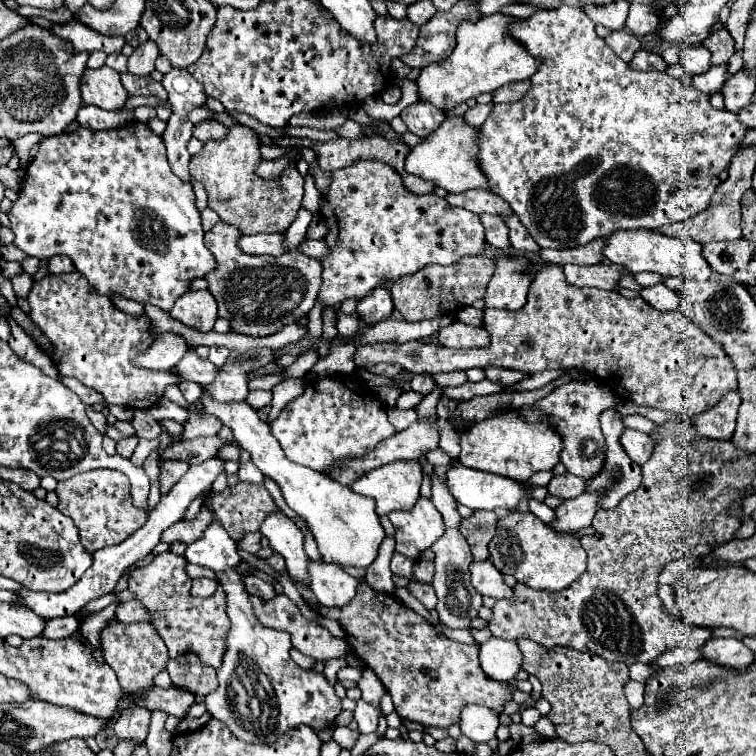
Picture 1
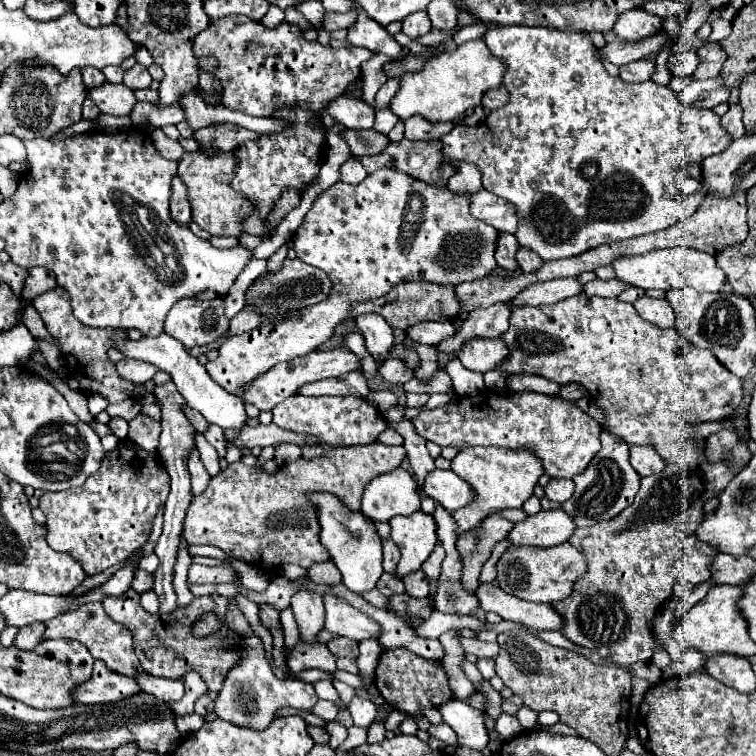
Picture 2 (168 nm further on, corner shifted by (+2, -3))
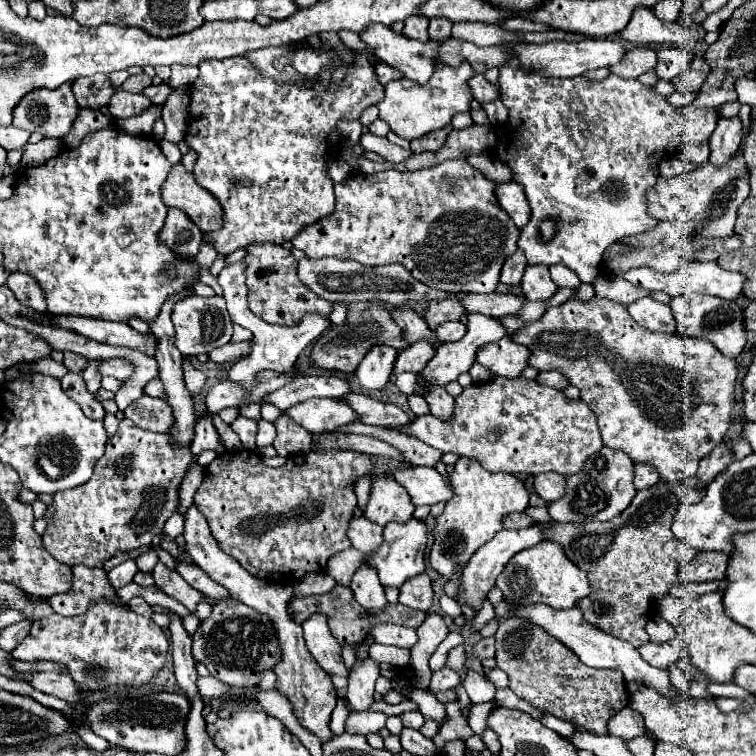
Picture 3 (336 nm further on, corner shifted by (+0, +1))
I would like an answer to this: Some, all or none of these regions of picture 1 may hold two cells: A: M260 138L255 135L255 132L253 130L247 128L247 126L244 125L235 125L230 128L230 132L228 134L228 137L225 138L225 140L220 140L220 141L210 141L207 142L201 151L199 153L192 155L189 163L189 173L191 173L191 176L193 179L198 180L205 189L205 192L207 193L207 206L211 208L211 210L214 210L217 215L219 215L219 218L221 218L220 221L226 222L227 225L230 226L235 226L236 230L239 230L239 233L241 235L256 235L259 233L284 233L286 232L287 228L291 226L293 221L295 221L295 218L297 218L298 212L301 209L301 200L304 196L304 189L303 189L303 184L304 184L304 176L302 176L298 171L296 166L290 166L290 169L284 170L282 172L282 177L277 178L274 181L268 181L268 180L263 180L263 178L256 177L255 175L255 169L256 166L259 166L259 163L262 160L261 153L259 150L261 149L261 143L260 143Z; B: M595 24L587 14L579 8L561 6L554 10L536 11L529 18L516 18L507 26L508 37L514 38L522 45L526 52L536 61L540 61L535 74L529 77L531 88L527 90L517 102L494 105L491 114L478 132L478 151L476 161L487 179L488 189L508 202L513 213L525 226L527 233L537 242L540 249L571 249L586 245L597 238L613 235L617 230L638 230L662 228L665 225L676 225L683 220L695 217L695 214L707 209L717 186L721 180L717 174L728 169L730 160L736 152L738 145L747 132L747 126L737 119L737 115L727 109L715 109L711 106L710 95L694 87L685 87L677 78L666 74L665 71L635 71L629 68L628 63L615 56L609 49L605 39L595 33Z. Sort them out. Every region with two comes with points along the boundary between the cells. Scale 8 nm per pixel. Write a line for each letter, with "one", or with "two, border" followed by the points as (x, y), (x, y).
A: one
B: one

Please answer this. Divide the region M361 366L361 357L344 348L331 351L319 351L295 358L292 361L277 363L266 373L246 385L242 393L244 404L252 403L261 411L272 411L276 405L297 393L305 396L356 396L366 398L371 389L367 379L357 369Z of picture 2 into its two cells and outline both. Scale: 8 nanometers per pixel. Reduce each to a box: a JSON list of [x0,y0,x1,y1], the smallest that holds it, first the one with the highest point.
[[242,348,361,411],[297,371,371,398]]

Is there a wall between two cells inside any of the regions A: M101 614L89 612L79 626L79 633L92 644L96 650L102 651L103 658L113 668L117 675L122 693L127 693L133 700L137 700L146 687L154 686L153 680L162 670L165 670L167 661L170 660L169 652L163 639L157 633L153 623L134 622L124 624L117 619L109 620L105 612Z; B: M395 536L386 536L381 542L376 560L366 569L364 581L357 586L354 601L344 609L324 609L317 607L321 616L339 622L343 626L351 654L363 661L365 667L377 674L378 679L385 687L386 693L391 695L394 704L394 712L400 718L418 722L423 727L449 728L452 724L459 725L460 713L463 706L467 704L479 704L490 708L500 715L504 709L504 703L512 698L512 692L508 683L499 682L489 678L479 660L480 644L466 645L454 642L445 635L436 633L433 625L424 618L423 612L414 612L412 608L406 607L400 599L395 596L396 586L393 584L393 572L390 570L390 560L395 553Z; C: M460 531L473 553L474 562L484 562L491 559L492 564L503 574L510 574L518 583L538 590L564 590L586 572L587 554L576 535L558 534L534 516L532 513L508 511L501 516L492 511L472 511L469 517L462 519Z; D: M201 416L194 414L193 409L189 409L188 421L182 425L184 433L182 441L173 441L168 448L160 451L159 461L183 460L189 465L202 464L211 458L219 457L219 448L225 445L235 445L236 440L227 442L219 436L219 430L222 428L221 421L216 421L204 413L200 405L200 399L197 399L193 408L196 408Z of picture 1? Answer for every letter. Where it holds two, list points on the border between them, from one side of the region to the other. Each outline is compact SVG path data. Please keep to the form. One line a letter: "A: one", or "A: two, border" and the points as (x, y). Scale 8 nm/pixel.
A: two, border (108, 622), (100, 633), (100, 646), (102, 650)
B: two, border (363, 581), (378, 593), (394, 595)
C: two, border (499, 515), (495, 526), (495, 534), (488, 546), (490, 558)
D: two, border (217, 433), (199, 436), (182, 439)

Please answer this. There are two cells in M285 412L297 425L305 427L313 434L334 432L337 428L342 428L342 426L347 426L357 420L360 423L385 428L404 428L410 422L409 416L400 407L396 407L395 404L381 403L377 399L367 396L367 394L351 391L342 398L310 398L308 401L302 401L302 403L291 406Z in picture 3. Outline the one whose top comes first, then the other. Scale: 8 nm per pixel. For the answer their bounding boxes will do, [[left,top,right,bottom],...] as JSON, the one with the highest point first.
[[342,391,410,428],[285,398,358,434]]

